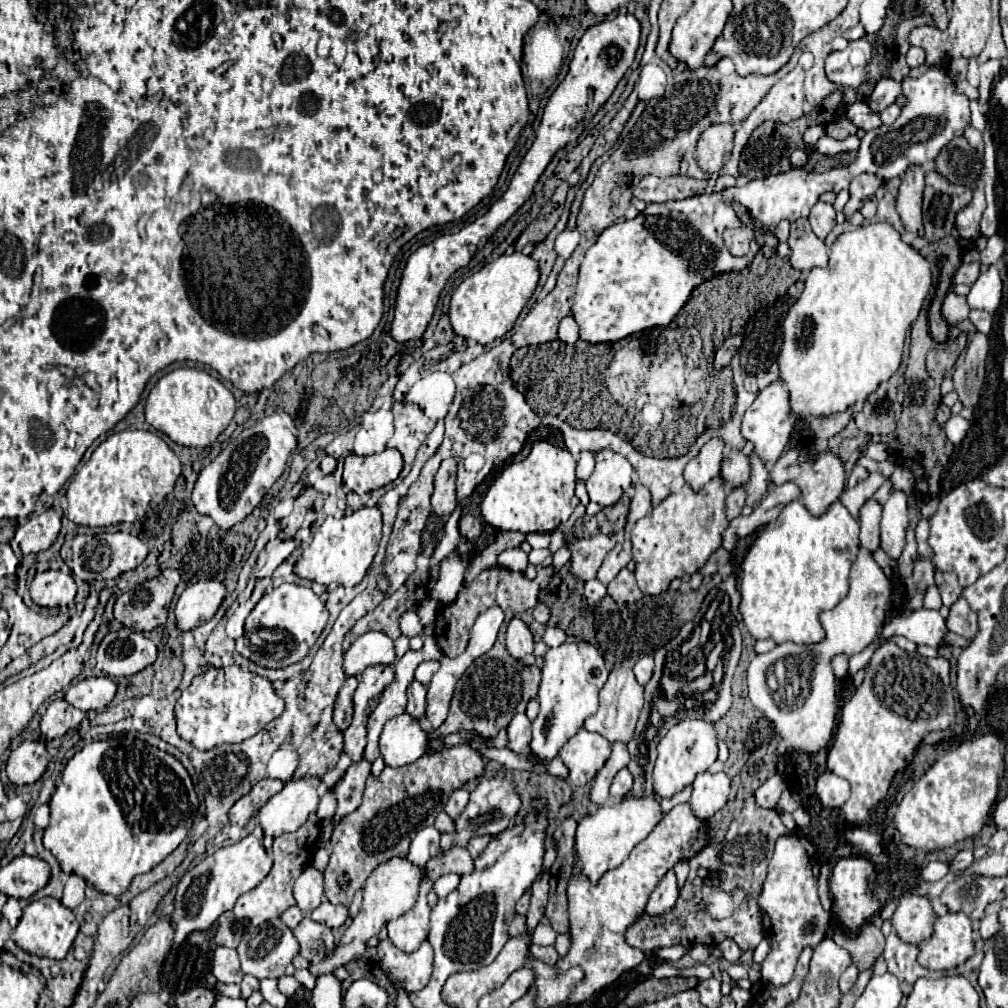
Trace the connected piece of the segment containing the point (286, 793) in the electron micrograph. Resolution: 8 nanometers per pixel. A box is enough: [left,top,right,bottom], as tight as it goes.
[257,778,321,838]

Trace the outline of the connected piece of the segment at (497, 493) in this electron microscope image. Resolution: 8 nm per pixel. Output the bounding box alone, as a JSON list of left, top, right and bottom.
[481,440,575,534]

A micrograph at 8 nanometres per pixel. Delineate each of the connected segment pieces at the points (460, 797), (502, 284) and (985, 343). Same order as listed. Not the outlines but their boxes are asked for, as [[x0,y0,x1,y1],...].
[[445,788,469,820],[449,252,539,344],[953,332,989,408]]

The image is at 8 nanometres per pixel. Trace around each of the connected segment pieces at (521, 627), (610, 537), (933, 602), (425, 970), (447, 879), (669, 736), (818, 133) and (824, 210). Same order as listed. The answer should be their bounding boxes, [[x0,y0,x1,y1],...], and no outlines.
[[507,618,533,658],[571,534,617,580],[923,585,942,610],[377,938,433,992],[433,874,459,896],[653,720,717,798],[803,126,825,150],[809,202,835,240]]

